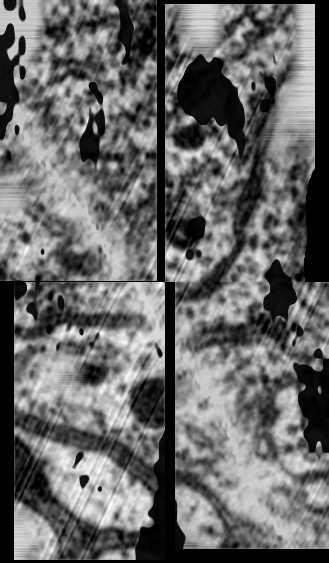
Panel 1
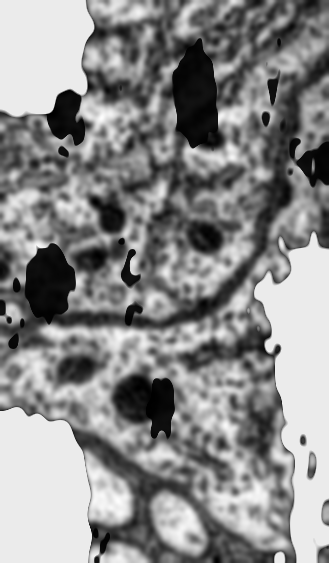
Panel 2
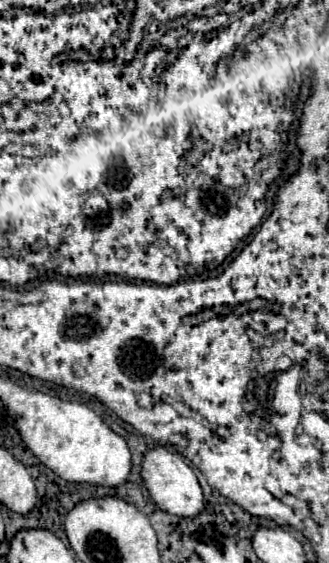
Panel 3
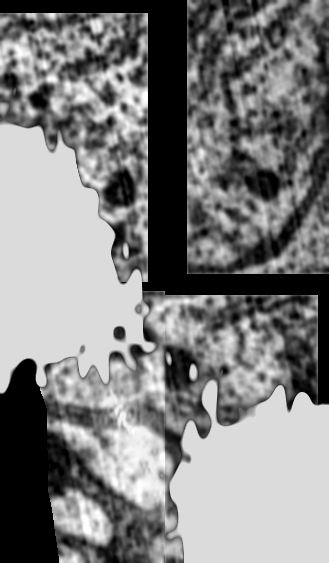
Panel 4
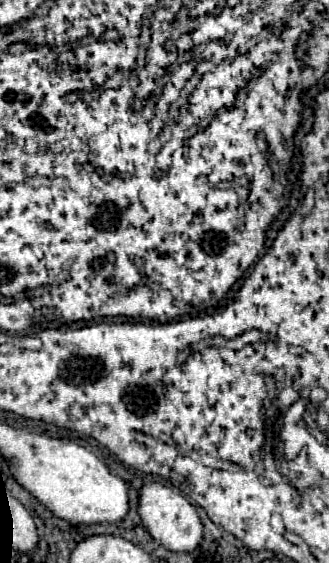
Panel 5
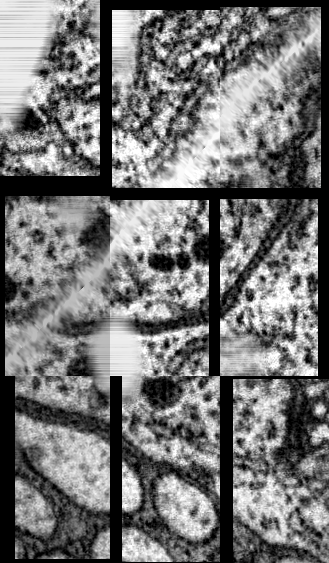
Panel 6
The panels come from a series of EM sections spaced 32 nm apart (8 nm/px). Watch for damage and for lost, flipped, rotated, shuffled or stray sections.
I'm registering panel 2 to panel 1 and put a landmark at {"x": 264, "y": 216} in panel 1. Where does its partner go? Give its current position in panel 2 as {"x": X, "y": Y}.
{"x": 283, "y": 219}

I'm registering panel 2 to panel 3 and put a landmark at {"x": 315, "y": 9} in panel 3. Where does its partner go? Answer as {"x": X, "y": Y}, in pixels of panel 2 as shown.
{"x": 323, "y": 30}

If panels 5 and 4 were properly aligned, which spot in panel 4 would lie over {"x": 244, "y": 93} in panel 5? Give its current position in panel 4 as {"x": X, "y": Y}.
{"x": 281, "y": 33}

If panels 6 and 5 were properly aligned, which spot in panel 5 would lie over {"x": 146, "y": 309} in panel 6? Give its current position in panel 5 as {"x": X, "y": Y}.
{"x": 151, "y": 303}

